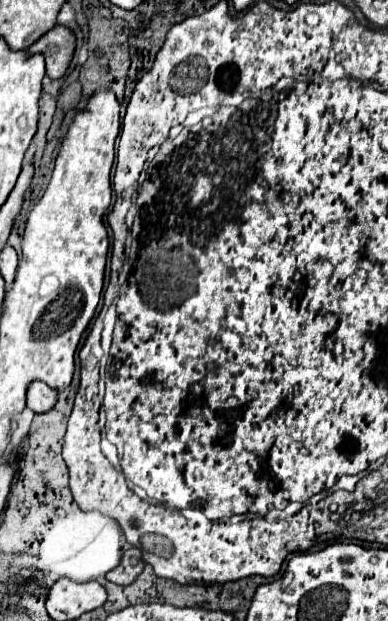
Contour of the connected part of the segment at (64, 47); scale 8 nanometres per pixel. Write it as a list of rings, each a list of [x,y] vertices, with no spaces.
[[[54,26],[38,42],[34,42],[26,50],[26,54],[28,56],[42,54],[46,60],[46,76],[50,80],[58,80],[68,70],[74,48],[76,48],[74,34],[66,26]]]

